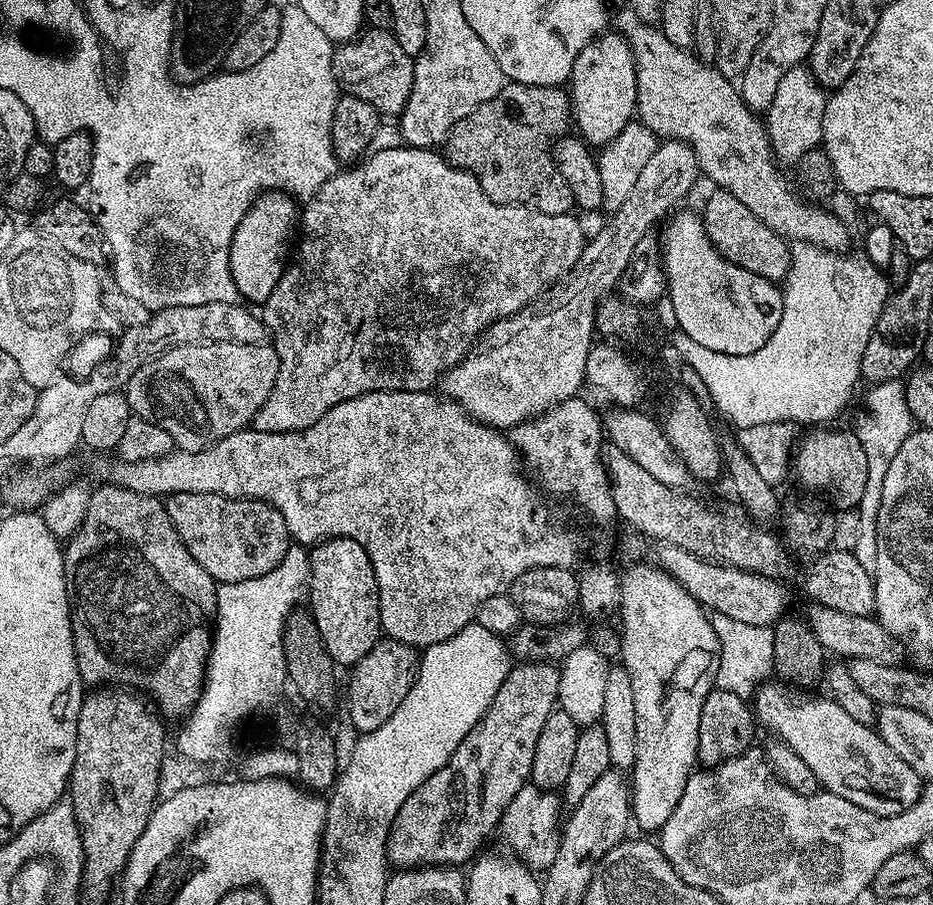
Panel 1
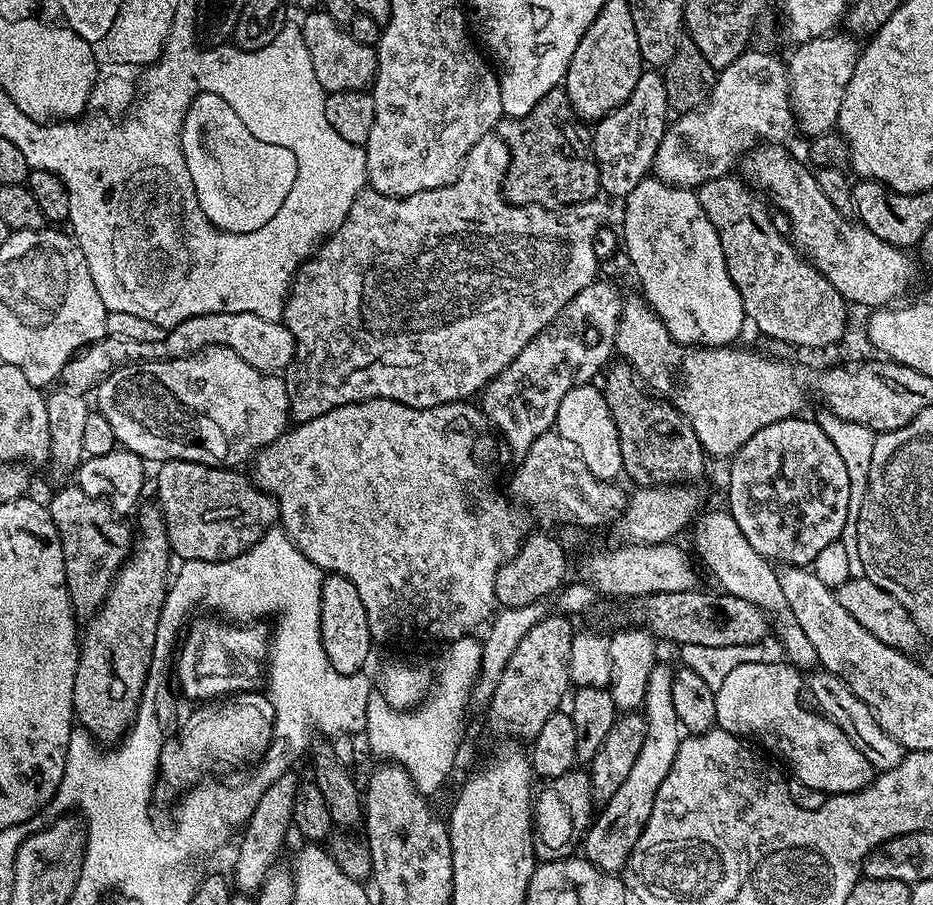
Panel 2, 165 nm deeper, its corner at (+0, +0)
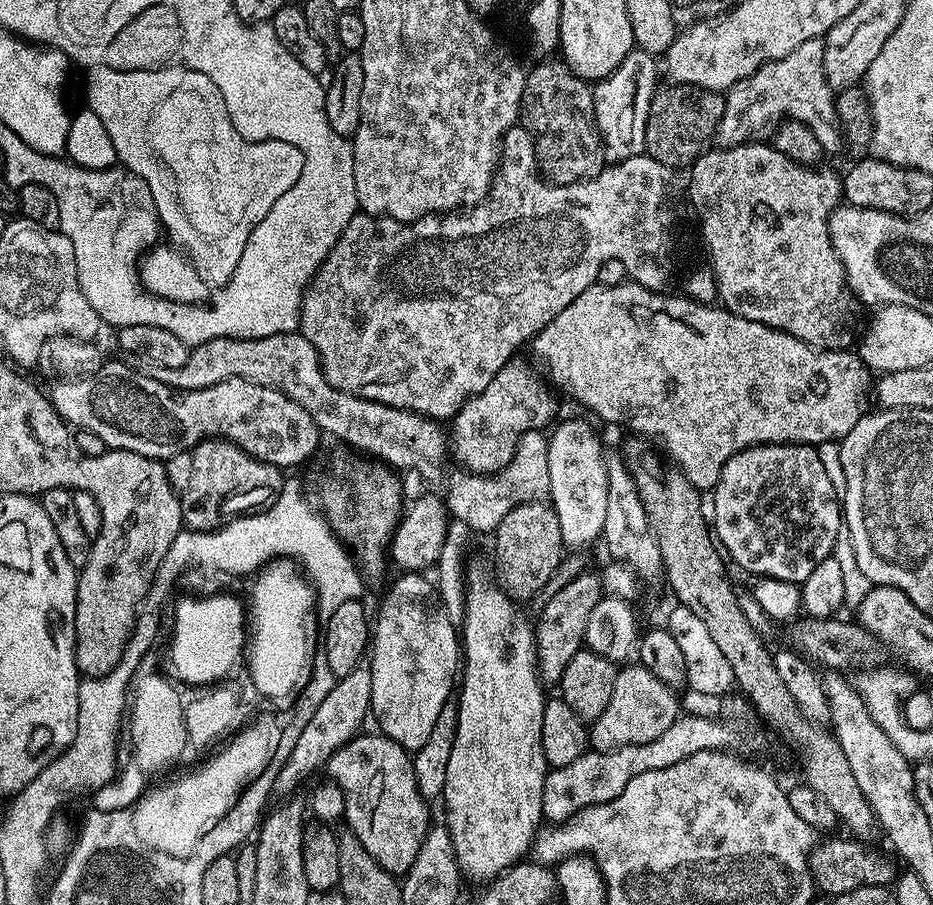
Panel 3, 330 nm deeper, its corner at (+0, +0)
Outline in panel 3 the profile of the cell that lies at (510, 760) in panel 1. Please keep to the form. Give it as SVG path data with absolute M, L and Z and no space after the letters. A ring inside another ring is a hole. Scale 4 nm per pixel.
M583 570L553 597L543 601L544 610L540 614L540 624L535 625L536 630L536 671L541 681L548 686L559 685L562 674L566 674L566 665L574 654L585 647L586 621L590 618L590 610L598 606L604 587L600 584L599 575L595 571Z

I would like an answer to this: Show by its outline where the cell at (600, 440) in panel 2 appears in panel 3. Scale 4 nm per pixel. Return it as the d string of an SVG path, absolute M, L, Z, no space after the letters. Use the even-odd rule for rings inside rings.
M562 420L551 429L552 437L549 435L546 440L550 474L548 496L553 510L558 514L565 549L580 550L576 548L584 548L595 540L597 543L604 530L608 461L595 430L586 421Z

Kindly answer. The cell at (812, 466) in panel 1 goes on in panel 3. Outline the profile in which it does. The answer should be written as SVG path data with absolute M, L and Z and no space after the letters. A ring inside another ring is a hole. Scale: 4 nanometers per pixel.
M756 444L748 447L727 460L711 496L712 528L719 545L730 560L732 558L755 577L768 576L800 585L818 563L829 559L835 551L838 530L843 527L842 502L813 445Z

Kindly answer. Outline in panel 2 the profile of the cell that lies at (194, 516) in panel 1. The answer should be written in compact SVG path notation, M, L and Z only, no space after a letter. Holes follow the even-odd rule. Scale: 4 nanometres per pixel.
M165 460L157 468L155 499L166 522L170 546L181 561L229 560L250 550L271 528L277 527L278 502L240 470L189 460Z

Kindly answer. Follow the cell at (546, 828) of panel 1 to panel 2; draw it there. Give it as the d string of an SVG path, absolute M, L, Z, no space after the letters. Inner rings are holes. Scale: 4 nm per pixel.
M573 770L553 780L544 780L541 785L535 789L532 802L536 859L540 862L566 860L577 851L594 819L592 781L587 771Z

